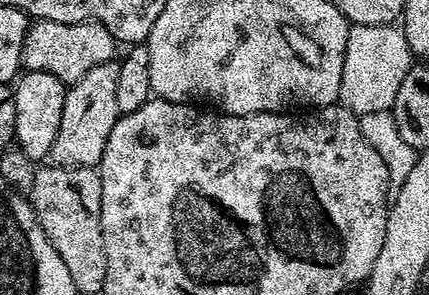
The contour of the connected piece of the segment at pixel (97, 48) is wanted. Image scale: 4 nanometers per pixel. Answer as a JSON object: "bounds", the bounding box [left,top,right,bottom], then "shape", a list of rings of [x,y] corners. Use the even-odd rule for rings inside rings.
{"bounds":[20,18,118,84],"shape":[[[41,18],[33,21],[28,27],[20,61],[25,71],[50,72],[50,76],[58,76],[60,82],[71,84],[82,80],[82,76],[86,76],[90,68],[113,61],[112,53],[116,49],[118,49],[116,39],[100,22],[62,24]]]}

